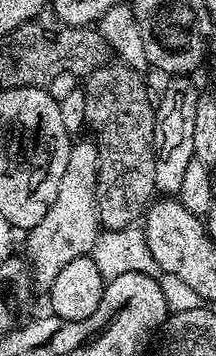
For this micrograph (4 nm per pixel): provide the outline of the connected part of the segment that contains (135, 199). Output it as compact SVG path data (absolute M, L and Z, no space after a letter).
M107 63L85 78L86 102L84 115L86 129L95 145L98 146L98 186L96 187L96 203L98 204L98 223L103 230L129 229L134 221L145 214L152 198L154 187L154 155L156 138L154 135L155 102L152 93L146 90L146 81L141 72L130 69L121 63Z

